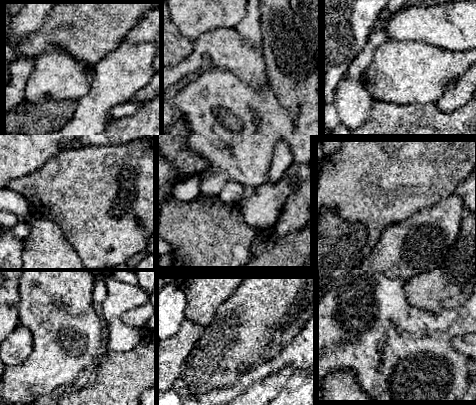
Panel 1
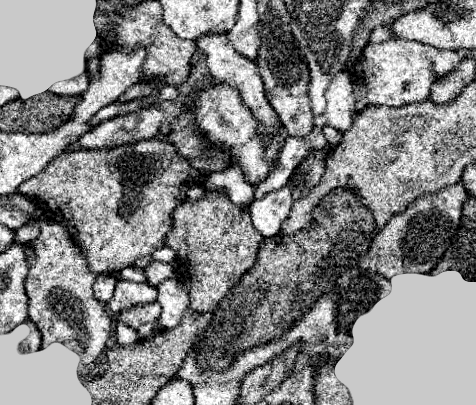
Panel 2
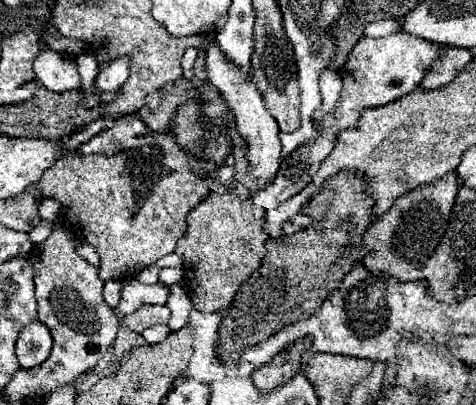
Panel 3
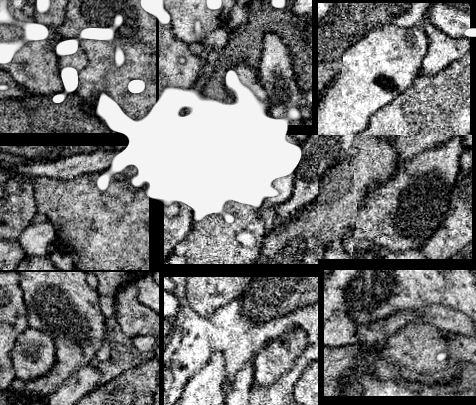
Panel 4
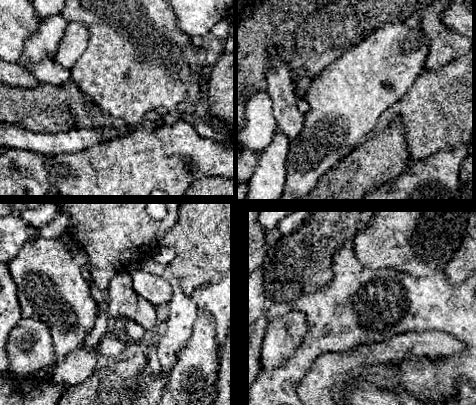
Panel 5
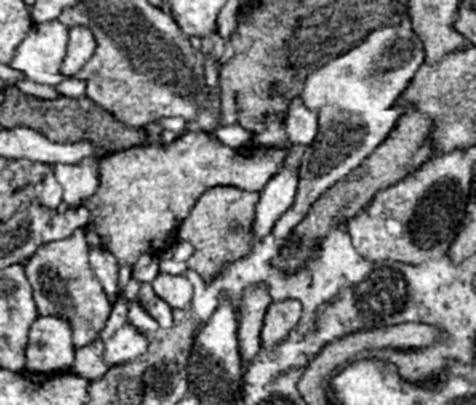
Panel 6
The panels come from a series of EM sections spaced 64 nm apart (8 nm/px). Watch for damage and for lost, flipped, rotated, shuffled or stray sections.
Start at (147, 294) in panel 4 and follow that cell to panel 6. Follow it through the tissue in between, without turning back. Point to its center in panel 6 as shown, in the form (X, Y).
(176, 289)

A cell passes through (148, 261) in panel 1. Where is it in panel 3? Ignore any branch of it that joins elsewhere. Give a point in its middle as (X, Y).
(168, 277)

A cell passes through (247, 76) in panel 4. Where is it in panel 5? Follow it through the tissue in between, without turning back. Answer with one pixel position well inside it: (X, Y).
(260, 128)

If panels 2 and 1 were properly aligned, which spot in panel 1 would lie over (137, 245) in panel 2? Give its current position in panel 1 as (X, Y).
(131, 243)

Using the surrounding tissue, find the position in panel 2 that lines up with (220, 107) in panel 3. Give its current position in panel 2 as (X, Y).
(228, 110)

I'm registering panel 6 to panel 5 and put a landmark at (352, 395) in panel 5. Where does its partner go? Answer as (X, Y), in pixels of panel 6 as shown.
(350, 387)

